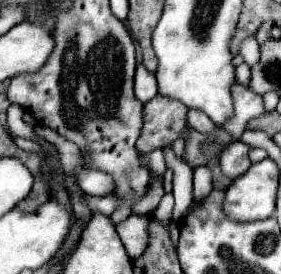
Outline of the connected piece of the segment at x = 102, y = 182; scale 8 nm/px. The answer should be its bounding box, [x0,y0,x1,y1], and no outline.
[75,169,113,197]

